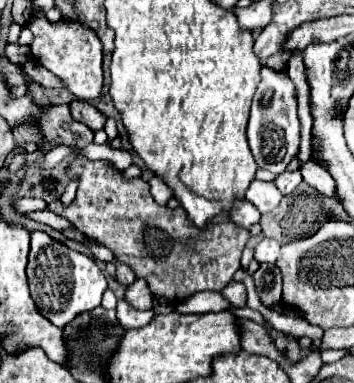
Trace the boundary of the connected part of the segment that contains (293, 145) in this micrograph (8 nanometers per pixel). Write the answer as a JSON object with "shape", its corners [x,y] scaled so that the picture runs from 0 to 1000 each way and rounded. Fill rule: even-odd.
{"shape":[[[760,178],[737,183],[737,214],[715,251],[698,360],[732,439],[749,439],[771,454],[805,449],[811,428],[839,407],[850,319],[839,303],[839,235],[811,188],[771,188]]]}

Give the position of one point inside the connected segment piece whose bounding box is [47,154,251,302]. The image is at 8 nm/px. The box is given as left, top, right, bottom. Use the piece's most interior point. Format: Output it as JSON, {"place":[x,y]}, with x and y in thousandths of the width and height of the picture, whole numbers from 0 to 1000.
{"place":[455,640]}

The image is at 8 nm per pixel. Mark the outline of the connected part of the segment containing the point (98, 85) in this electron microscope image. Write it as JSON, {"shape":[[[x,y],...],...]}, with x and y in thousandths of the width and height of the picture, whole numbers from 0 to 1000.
{"shape":[[[99,42],[82,63],[82,78],[99,89],[88,115],[88,146],[161,204],[178,209],[184,230],[206,240],[223,261],[268,261],[291,230],[291,125],[274,89],[234,63],[133,57],[127,42]]]}

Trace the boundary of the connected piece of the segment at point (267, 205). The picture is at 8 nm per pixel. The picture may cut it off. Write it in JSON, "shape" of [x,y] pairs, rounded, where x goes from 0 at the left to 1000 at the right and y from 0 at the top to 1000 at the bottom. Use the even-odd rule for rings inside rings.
{"shape":[[[715,470],[709,486],[698,491],[692,512],[732,554],[766,554],[771,543],[788,538],[794,527],[794,501],[782,501],[782,486],[771,475],[737,475]]]}

